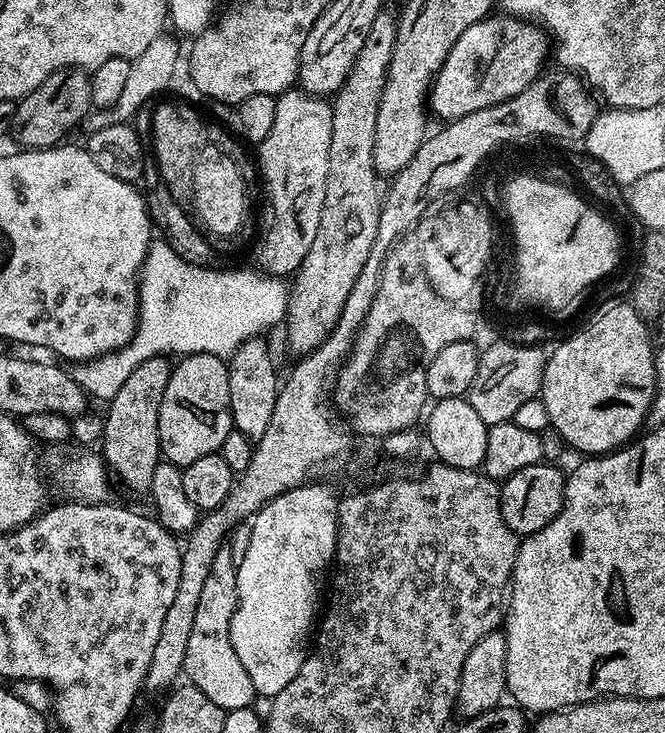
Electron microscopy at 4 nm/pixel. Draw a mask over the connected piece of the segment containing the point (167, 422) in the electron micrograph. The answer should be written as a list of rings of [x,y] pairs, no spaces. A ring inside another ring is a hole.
[[[205,352],[177,359],[158,410],[161,457],[183,469],[190,462],[198,462],[198,458],[206,458],[206,454],[219,452],[222,442],[226,442],[226,434],[233,430],[227,363]]]

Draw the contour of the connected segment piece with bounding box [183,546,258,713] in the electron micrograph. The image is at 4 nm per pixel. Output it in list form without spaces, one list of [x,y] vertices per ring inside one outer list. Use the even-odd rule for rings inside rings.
[[[231,547],[218,550],[214,566],[210,566],[210,574],[198,597],[198,610],[194,613],[194,626],[190,629],[190,642],[186,645],[183,671],[192,685],[202,690],[202,694],[206,694],[214,706],[223,708],[225,713],[253,707],[258,695],[254,682],[250,682],[250,674],[246,674],[246,666],[242,666],[238,654],[234,654],[234,642],[230,638],[230,626],[238,606],[236,565]]]

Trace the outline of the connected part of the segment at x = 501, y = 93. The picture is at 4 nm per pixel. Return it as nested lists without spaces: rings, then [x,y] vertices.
[[[489,14],[484,19],[474,22],[464,33],[458,42],[454,42],[454,50],[442,62],[442,70],[438,70],[436,81],[432,84],[430,93],[430,108],[433,113],[441,116],[441,121],[451,122],[462,118],[466,114],[474,114],[476,110],[486,110],[495,104],[506,102],[526,86],[533,84],[545,71],[544,59],[550,56],[550,37],[543,28],[529,22],[519,16],[507,14]]]

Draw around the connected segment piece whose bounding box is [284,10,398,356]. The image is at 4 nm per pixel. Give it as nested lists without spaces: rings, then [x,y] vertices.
[[[381,10],[378,18],[374,18],[374,26],[370,26],[366,42],[362,42],[362,50],[358,50],[358,58],[353,62],[346,82],[331,101],[330,163],[326,169],[326,202],[322,202],[322,222],[318,222],[318,234],[314,234],[310,254],[306,254],[294,273],[296,280],[289,291],[288,313],[284,323],[288,342],[298,356],[308,355],[321,345],[337,324],[346,297],[353,289],[358,274],[362,274],[362,266],[366,266],[366,258],[370,258],[370,246],[374,246],[374,237],[378,234],[382,188],[376,185],[378,173],[374,166],[374,126],[378,123],[378,102],[386,82],[390,58],[394,54],[397,23],[397,17],[391,16],[388,10]]]

